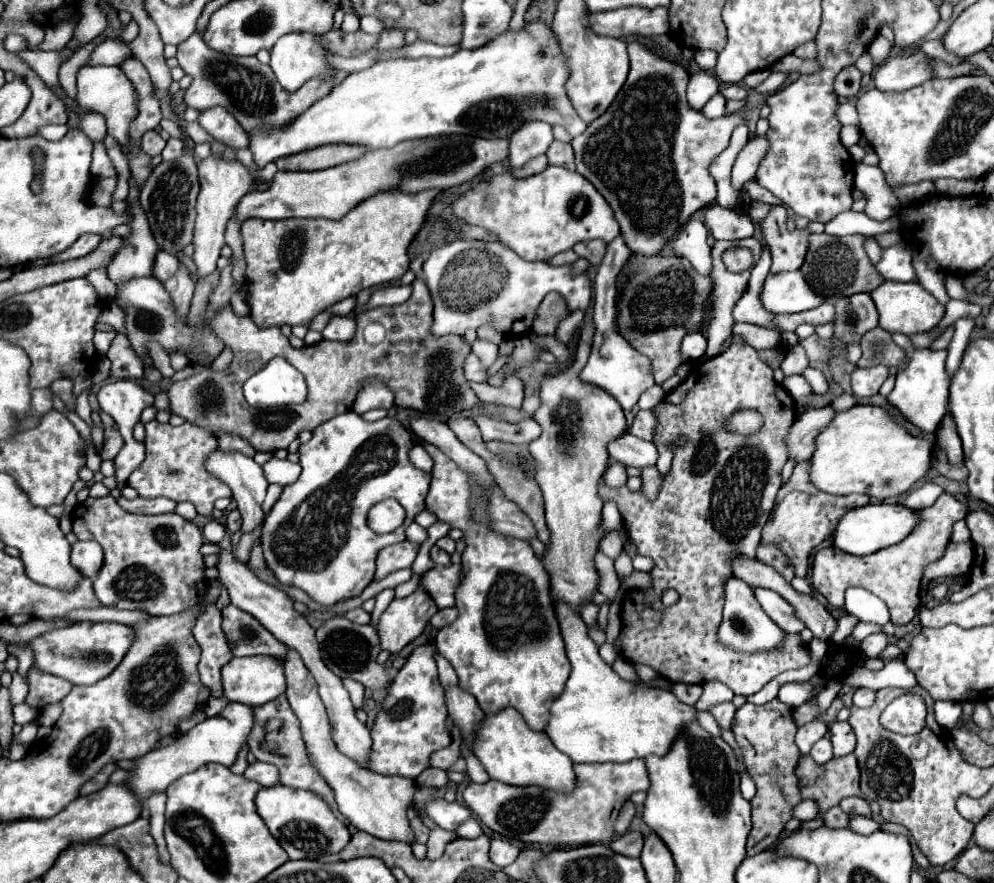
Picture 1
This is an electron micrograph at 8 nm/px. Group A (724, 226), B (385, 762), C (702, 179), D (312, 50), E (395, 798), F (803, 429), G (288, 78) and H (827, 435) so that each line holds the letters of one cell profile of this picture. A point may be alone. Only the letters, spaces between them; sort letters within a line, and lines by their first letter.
A
B
C
D G
E
F
H

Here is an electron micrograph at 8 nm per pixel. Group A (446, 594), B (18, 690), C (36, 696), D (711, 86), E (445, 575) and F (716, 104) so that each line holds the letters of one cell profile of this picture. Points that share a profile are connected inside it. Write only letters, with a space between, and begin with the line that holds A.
A E
B
C
D
F

